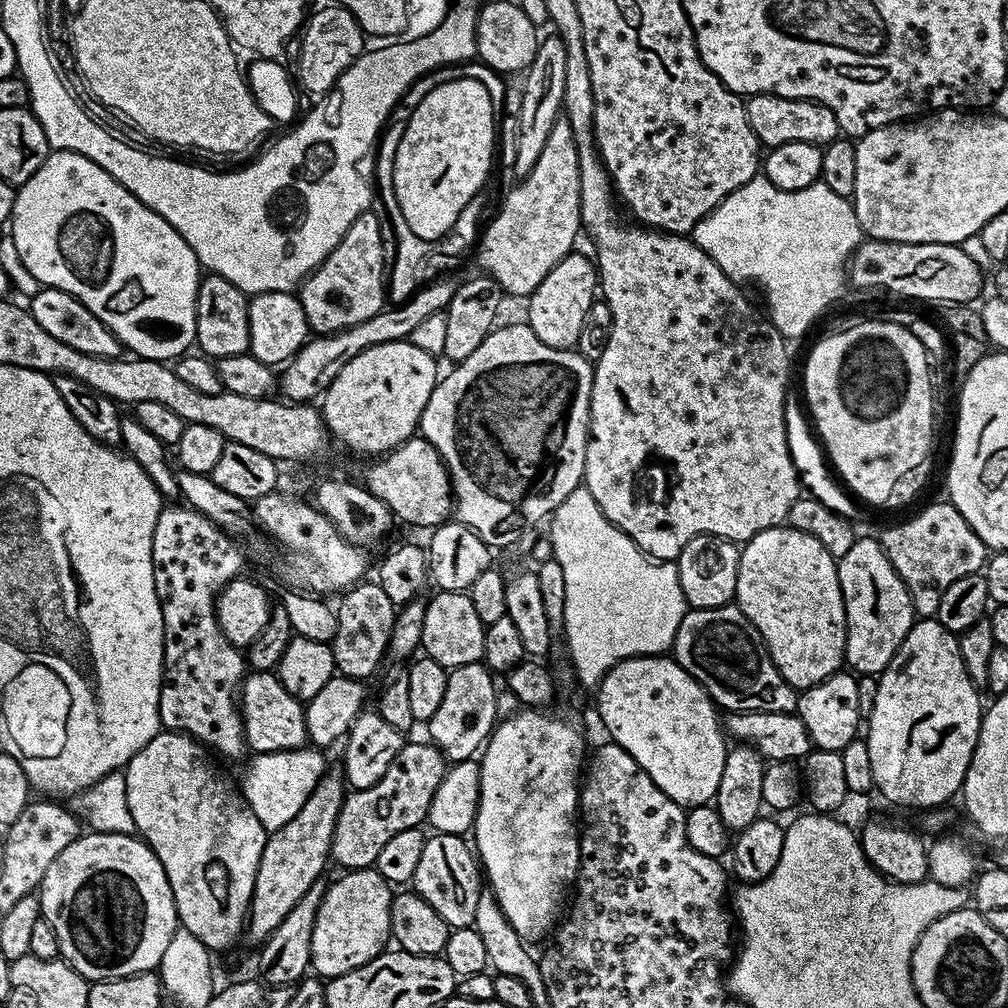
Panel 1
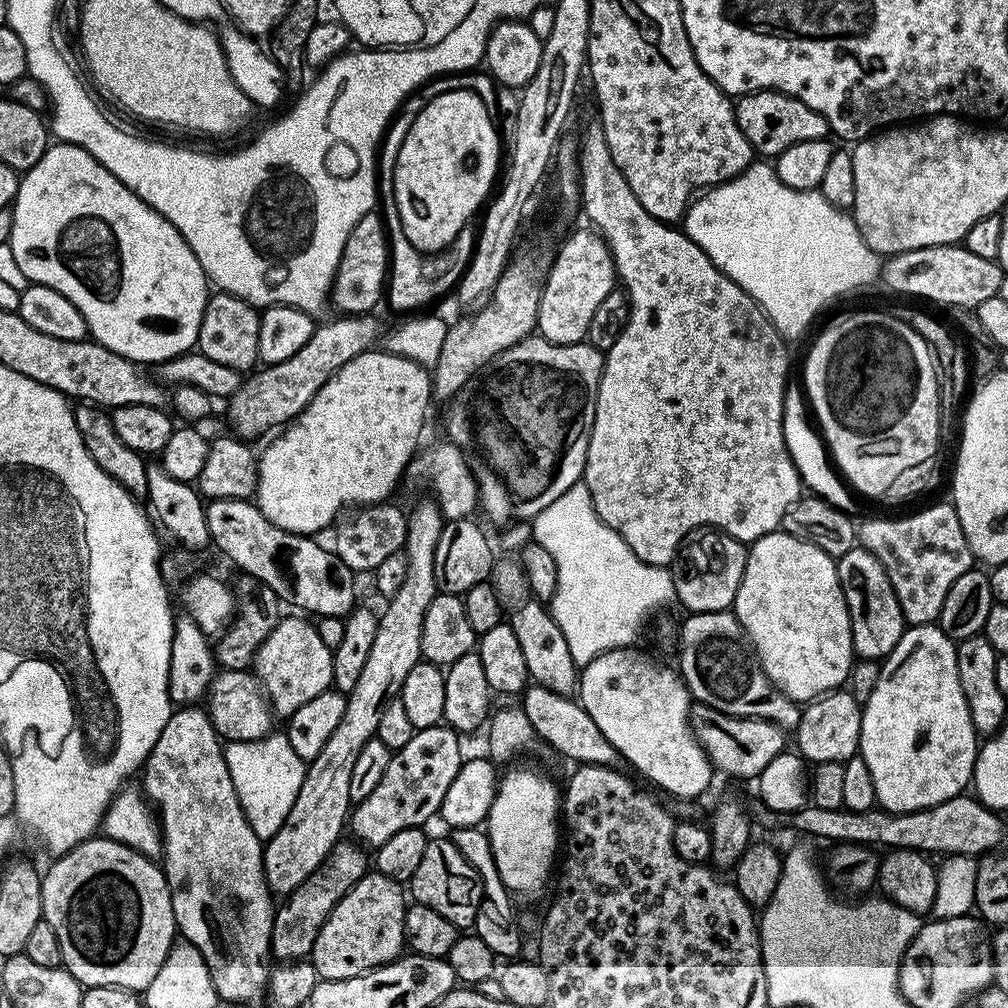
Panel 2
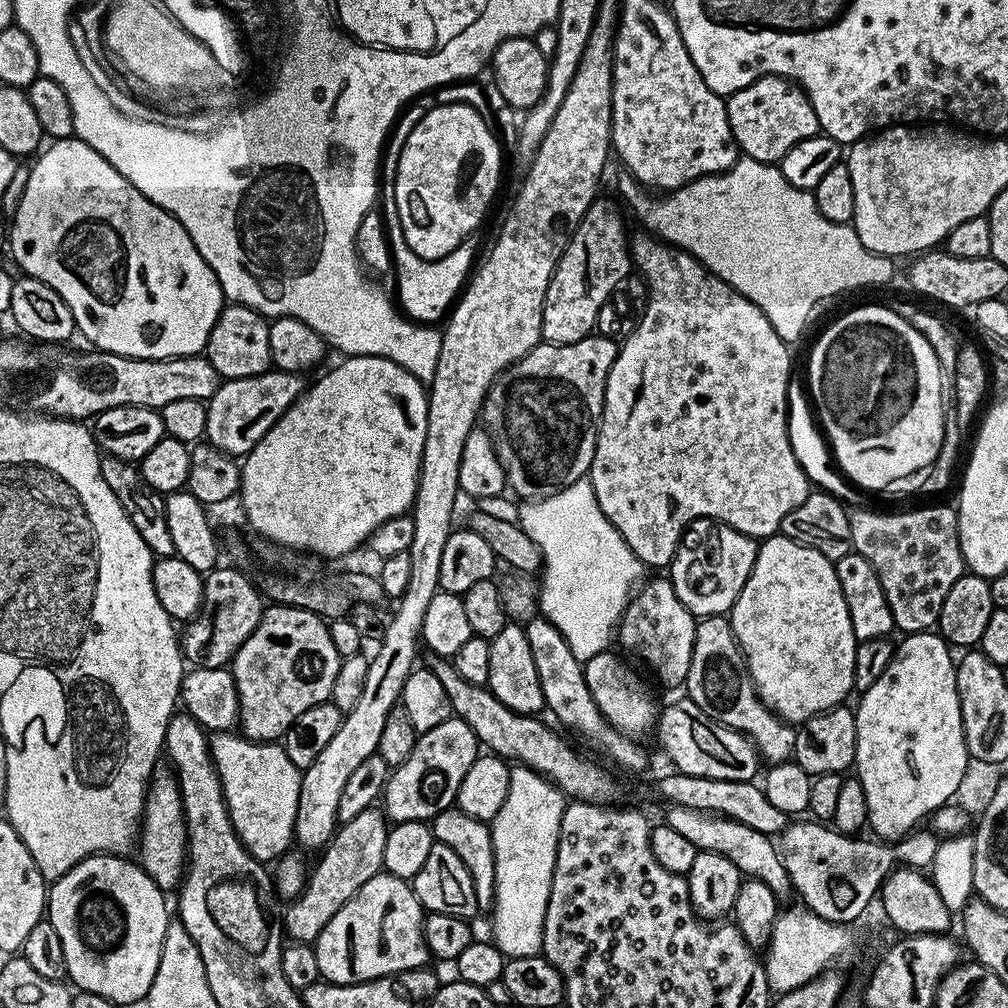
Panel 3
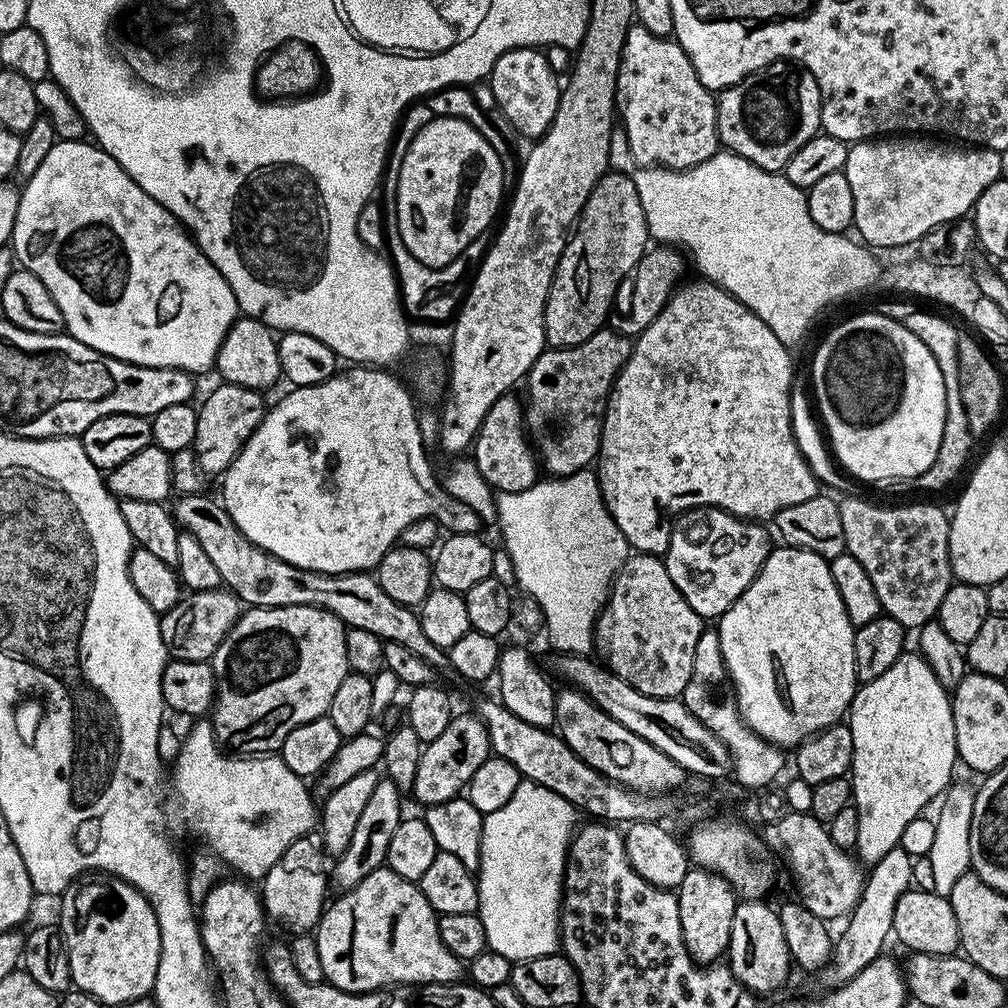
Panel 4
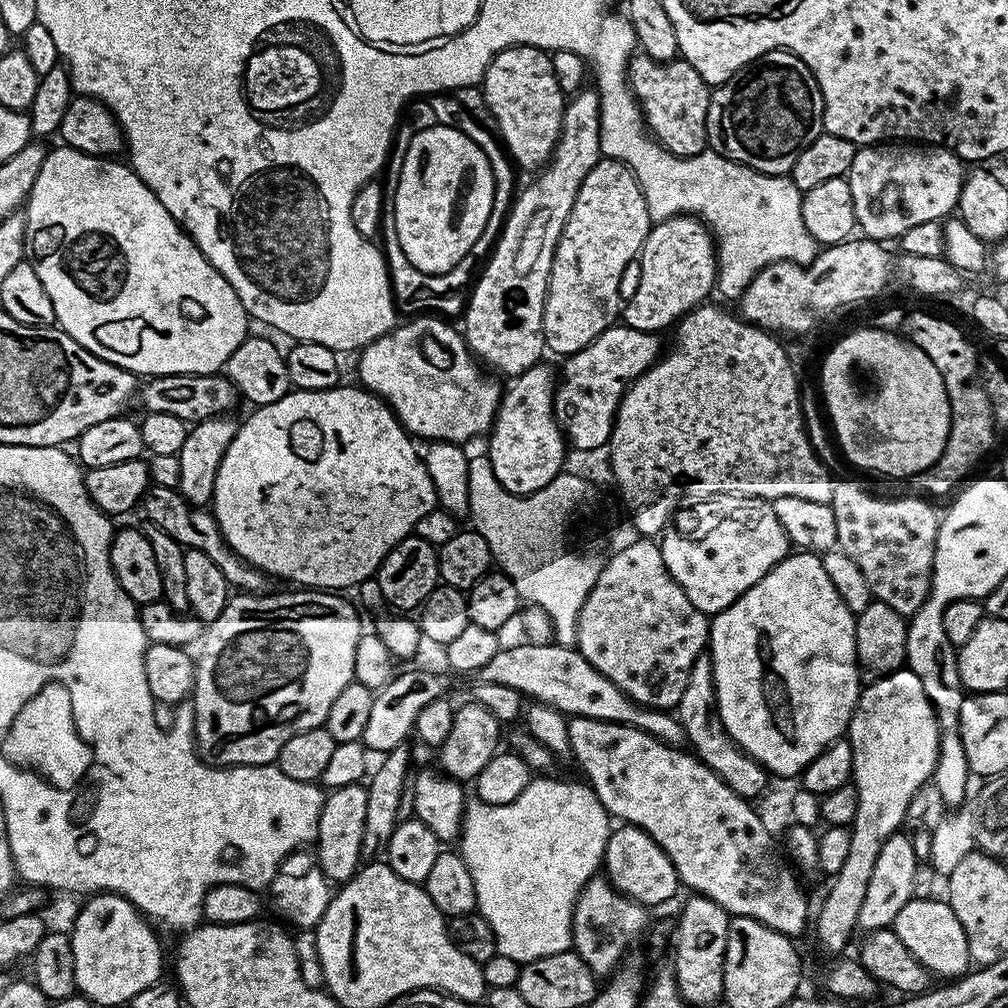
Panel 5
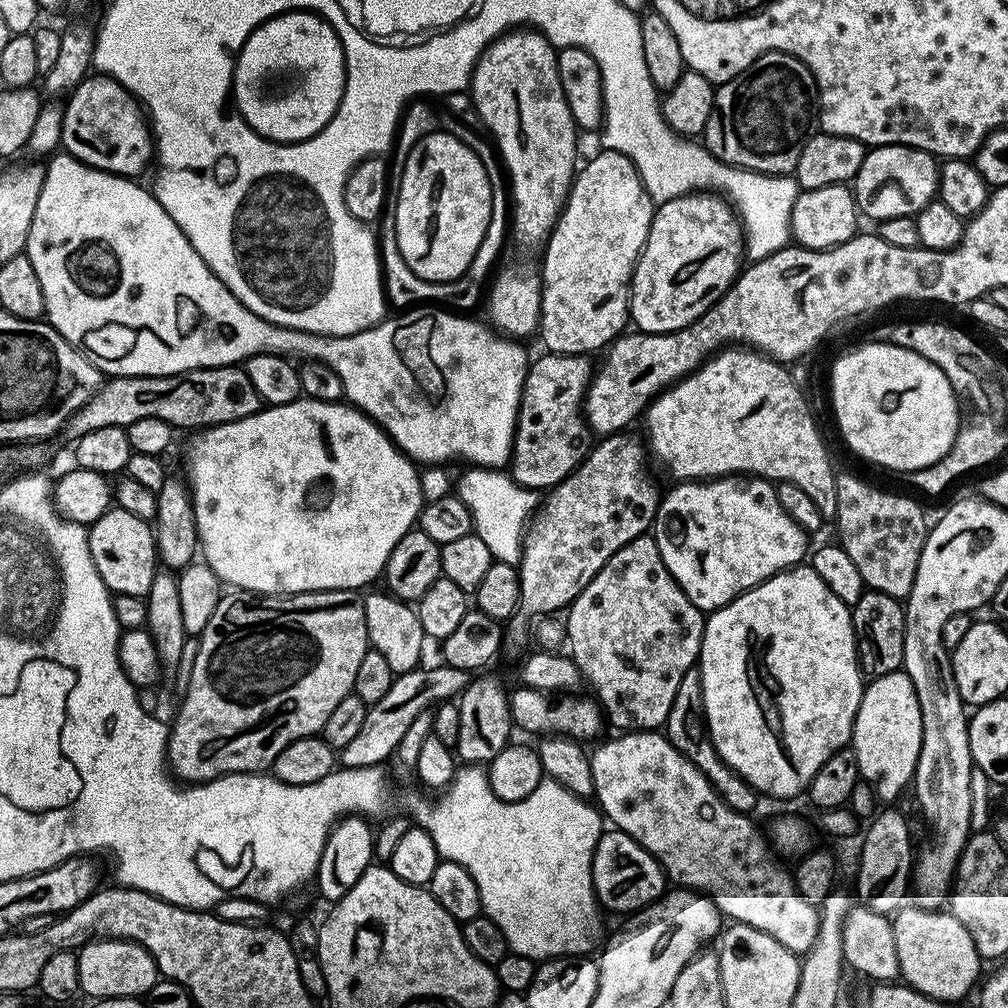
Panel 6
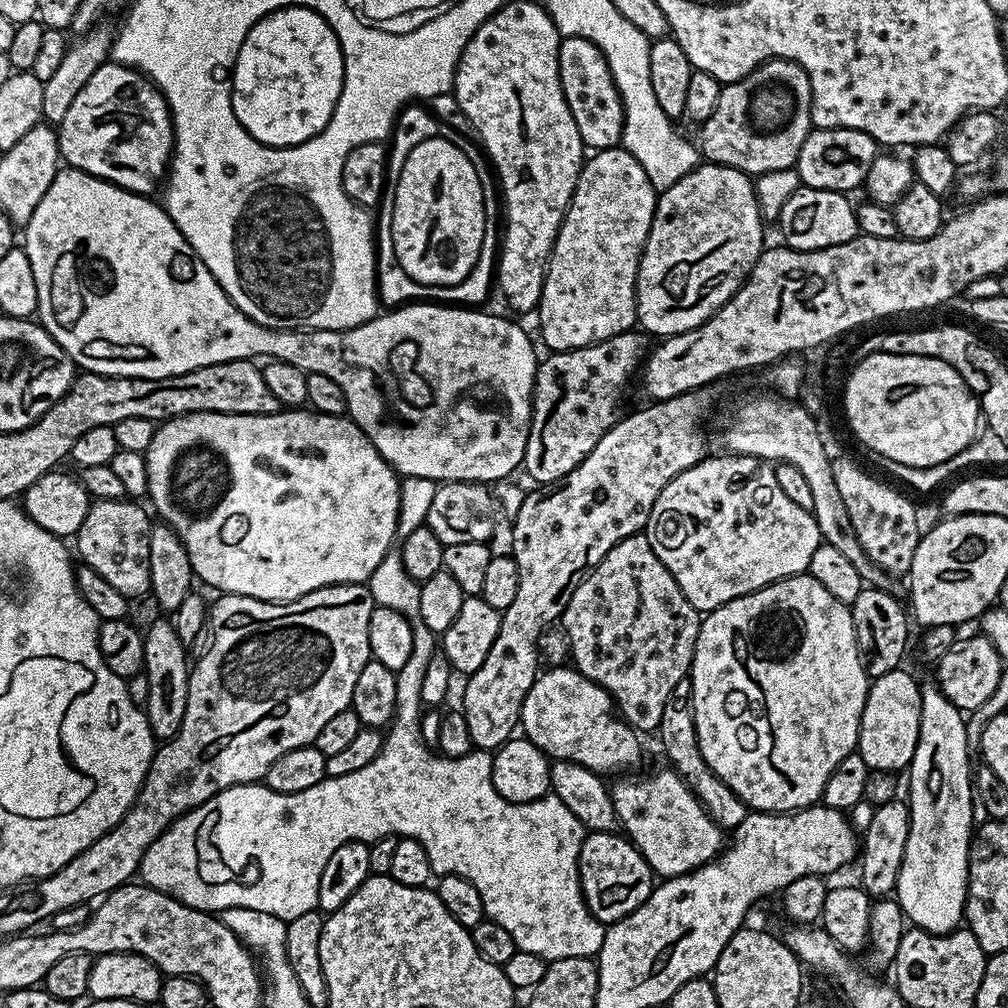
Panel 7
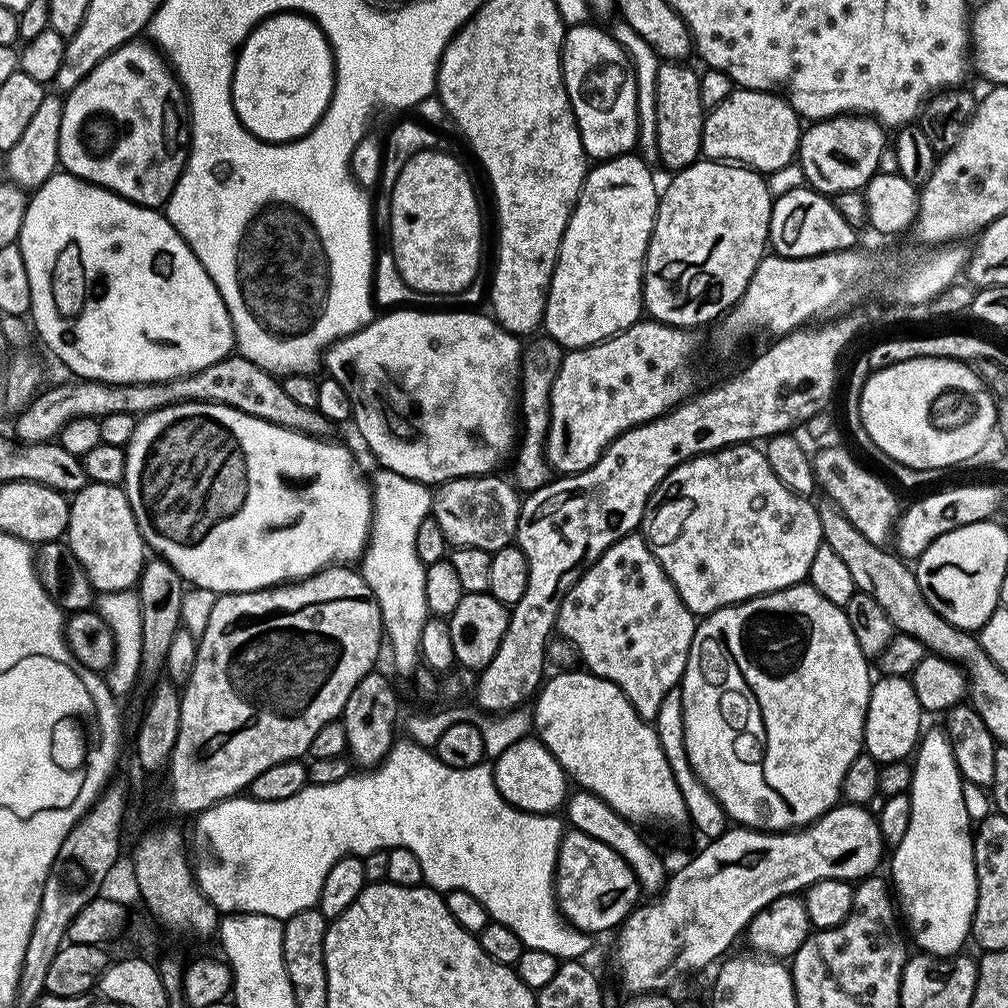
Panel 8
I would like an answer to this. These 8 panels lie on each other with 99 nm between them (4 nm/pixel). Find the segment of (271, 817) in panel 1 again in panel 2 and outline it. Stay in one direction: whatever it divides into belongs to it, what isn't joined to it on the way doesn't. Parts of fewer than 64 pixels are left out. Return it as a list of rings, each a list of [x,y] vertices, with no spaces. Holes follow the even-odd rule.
[[[273,734],[254,742],[228,742],[224,744],[226,766],[230,766],[230,778],[234,778],[234,790],[238,790],[238,798],[242,810],[246,814],[249,826],[260,841],[266,842],[286,822],[286,814],[290,814],[290,806],[294,806],[294,798],[298,798],[298,790],[302,790],[302,778],[306,762],[294,754],[294,746],[290,746],[287,735]]]

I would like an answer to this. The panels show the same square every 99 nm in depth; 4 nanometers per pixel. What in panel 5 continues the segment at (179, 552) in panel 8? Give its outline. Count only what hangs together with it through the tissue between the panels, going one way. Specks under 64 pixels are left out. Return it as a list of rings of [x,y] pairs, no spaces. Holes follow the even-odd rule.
[[[337,386],[330,390],[318,390],[317,392],[302,392],[293,390],[288,392],[278,402],[259,405],[253,416],[248,416],[237,427],[230,446],[226,446],[226,452],[222,454],[222,460],[218,466],[210,511],[216,517],[220,532],[228,547],[236,553],[240,559],[269,577],[285,576],[293,580],[293,585],[303,586],[308,590],[344,590],[360,585],[368,577],[375,577],[377,568],[390,554],[398,542],[413,535],[418,518],[426,518],[438,507],[438,497],[434,490],[434,482],[424,465],[424,457],[412,443],[413,437],[400,425],[400,420],[393,414],[391,408],[380,397],[368,391],[363,386],[356,388],[344,388]]]

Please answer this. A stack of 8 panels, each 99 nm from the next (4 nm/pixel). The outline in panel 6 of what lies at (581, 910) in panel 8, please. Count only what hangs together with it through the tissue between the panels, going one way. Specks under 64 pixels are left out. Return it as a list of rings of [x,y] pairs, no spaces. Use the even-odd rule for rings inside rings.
[[[619,830],[601,831],[592,859],[592,889],[601,909],[631,914],[655,904],[666,891],[664,868],[634,838]]]

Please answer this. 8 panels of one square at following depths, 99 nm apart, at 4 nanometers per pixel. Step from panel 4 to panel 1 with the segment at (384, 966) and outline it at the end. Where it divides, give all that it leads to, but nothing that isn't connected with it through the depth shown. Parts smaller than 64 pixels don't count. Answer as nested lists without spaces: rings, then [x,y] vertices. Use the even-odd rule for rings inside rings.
[[[375,867],[357,868],[343,873],[341,880],[329,883],[324,890],[322,906],[318,906],[318,918],[314,918],[312,935],[312,963],[315,975],[320,978],[341,976],[366,962],[370,962],[389,947],[392,927],[390,926],[390,906],[394,895],[393,885],[382,878]]]

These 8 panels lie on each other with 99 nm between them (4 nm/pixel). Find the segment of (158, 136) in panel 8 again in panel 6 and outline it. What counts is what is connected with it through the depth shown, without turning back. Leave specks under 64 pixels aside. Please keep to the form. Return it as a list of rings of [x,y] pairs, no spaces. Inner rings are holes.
[[[89,75],[70,93],[63,109],[62,148],[67,155],[91,168],[129,178],[139,177],[148,160],[150,164],[153,159],[154,141],[145,109],[118,81],[109,76]]]

